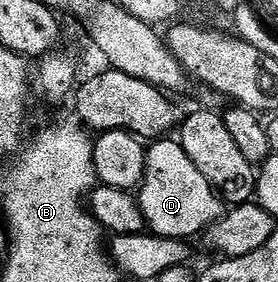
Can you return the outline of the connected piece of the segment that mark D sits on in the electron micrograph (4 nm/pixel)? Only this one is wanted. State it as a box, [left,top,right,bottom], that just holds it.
[137,140,225,240]

